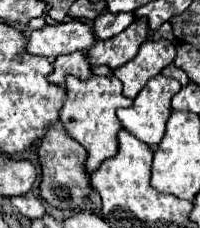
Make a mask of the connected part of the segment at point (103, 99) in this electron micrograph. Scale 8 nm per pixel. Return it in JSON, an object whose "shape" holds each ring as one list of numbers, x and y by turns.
{"shape":[[67,76,65,92,67,100,59,110,59,120,63,118,65,132,79,144,83,144,83,148,87,150,85,172,93,174,103,164,103,160,113,158,117,154,119,148,117,134,123,126,115,116,115,110,131,106,133,100,123,96,123,84,115,76,91,76,89,80,77,80,73,76]]}

